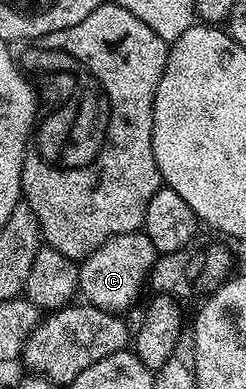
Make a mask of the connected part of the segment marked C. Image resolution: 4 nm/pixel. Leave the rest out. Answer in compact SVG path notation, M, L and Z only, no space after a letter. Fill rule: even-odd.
M144 231L124 233L107 239L79 265L79 293L88 304L108 313L128 314L128 309L141 297L141 288L147 285L147 278L153 264L157 262L155 243L147 239Z

